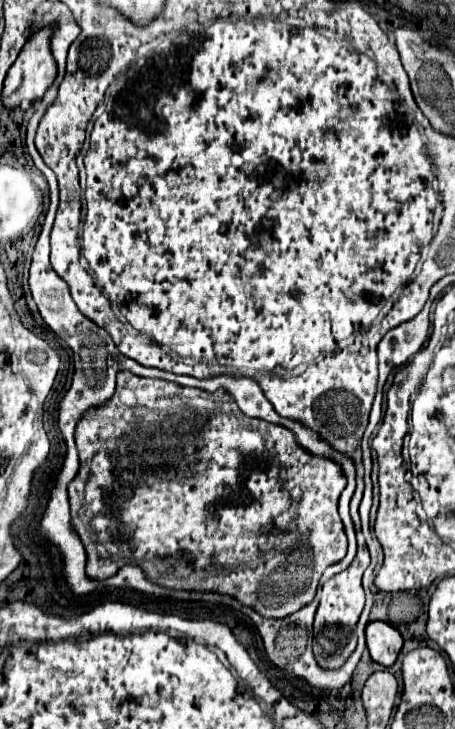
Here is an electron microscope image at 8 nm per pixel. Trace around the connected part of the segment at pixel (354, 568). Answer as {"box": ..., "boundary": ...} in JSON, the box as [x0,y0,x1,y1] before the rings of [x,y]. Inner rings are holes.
{"box":[313,533,369,669],"boundary":[[[357,533],[357,557],[353,561],[353,565],[349,565],[349,569],[345,569],[343,573],[331,577],[325,585],[323,585],[323,593],[321,593],[321,603],[317,607],[315,613],[315,639],[313,639],[313,655],[319,667],[323,669],[339,669],[355,651],[357,645],[357,635],[355,635],[355,625],[359,621],[359,615],[363,611],[365,605],[365,593],[361,587],[361,575],[369,565],[369,551],[363,539],[363,533]]]}

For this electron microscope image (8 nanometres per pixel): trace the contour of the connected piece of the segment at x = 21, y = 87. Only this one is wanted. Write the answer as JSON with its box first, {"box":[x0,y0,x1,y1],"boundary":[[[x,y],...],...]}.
{"box":[1,29,57,109],"boundary":[[[41,29],[37,31],[27,45],[23,47],[23,51],[19,53],[17,61],[11,65],[7,77],[5,77],[5,85],[3,85],[3,93],[1,93],[1,101],[5,109],[17,109],[21,105],[21,101],[37,101],[43,99],[45,91],[51,87],[51,83],[55,81],[57,75],[57,65],[53,61],[53,55],[49,53],[49,33],[53,33],[53,29]]]}

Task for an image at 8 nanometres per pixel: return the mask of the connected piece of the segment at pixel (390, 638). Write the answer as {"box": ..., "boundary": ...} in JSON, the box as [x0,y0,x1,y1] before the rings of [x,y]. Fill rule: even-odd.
{"box":[365,621,403,667],"boundary":[[[371,621],[365,629],[365,637],[371,659],[383,667],[391,667],[403,647],[399,631],[385,621]]]}

